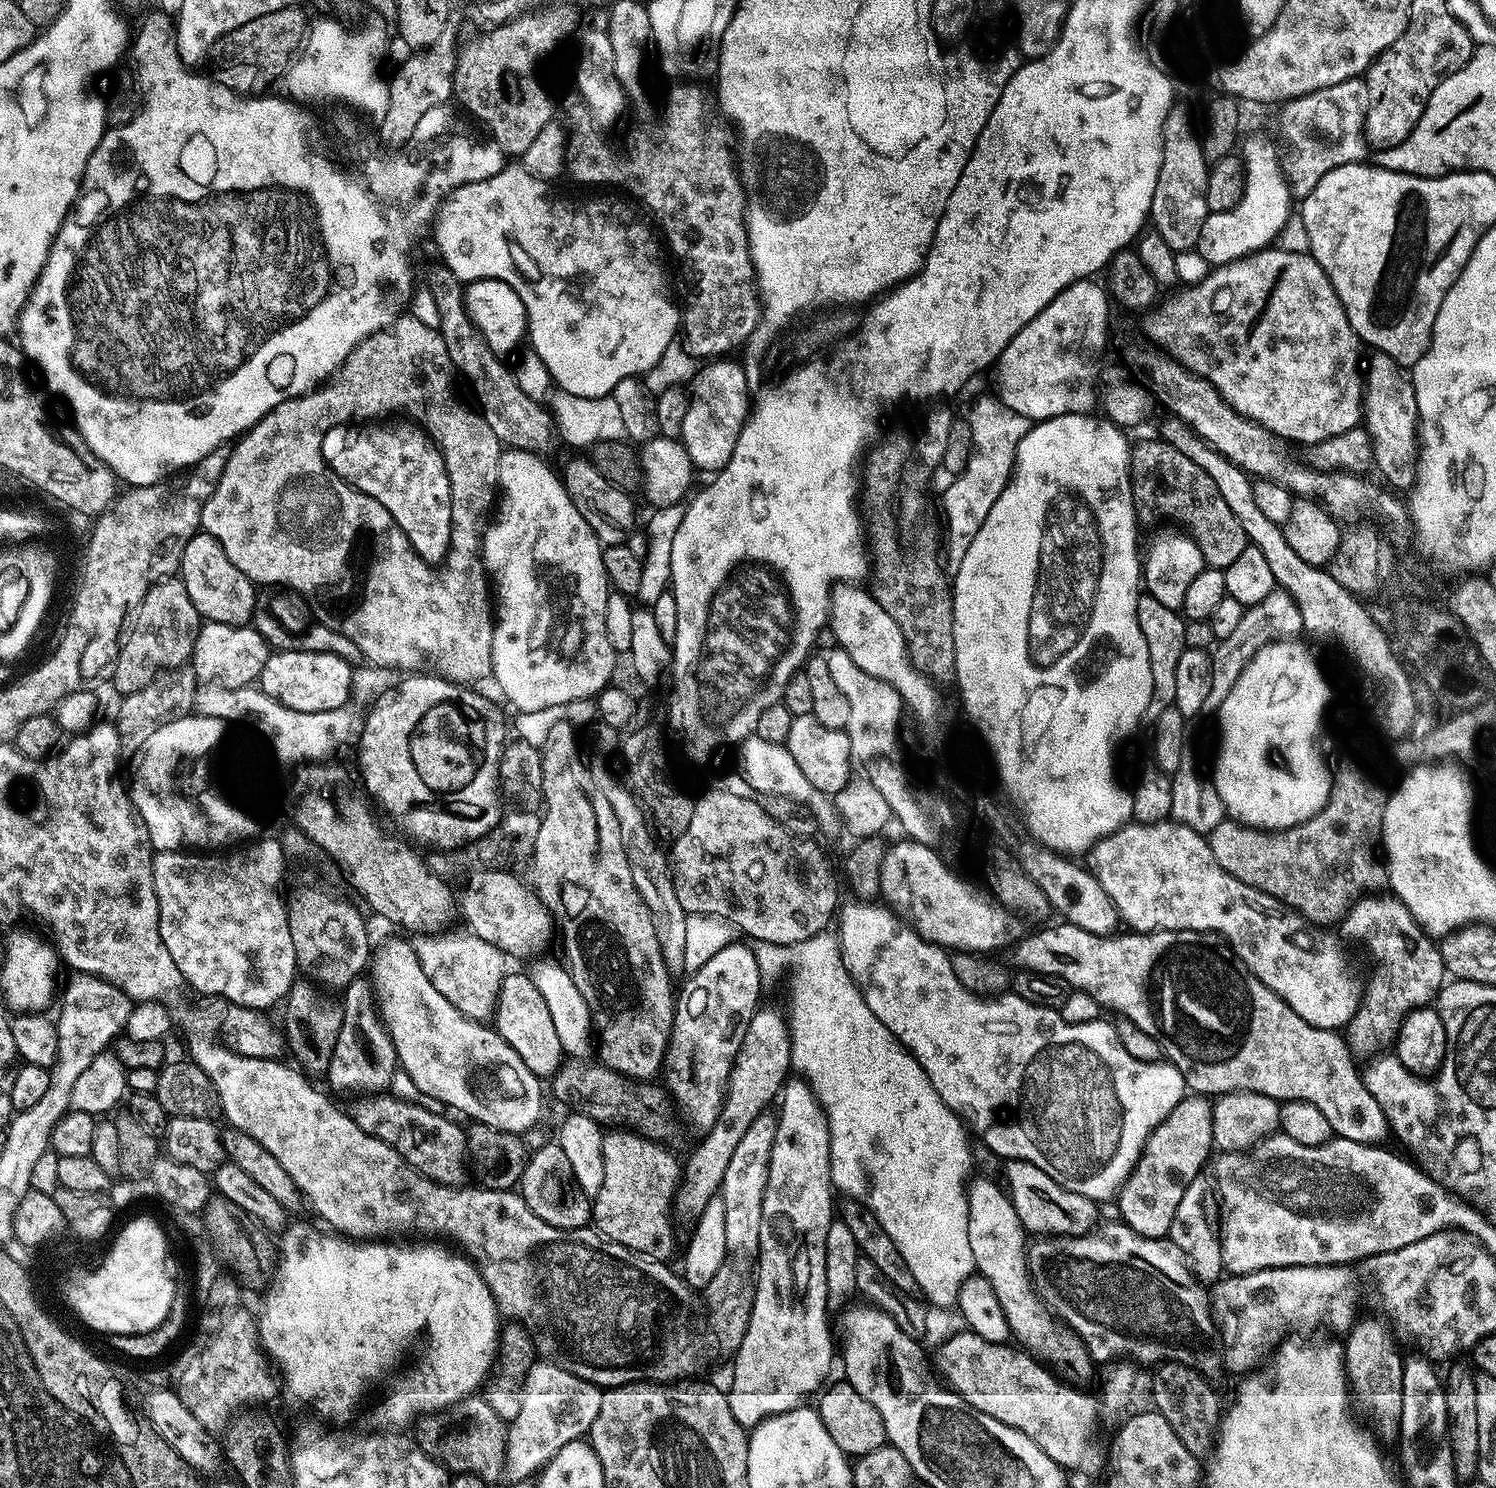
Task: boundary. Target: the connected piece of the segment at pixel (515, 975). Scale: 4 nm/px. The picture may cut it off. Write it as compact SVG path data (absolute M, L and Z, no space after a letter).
M509 971L500 984L494 1001L494 1027L497 1034L515 1050L518 1058L522 1058L522 1062L535 1076L551 1077L560 1067L562 1051L550 1011L531 978L523 971Z

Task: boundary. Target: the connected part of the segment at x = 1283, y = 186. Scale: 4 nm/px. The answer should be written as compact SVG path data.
M1276 168L1268 172L1268 176L1244 177L1244 196L1230 212L1209 212L1208 218L1202 222L1202 234L1198 238L1195 251L1200 252L1208 266L1229 264L1250 256L1261 248L1269 247L1272 240L1280 232L1280 227L1288 220L1288 200L1290 187L1285 173Z

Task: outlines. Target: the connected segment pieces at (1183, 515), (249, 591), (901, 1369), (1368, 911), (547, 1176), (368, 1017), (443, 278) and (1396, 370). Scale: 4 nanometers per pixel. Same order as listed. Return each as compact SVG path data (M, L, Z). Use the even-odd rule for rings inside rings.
M1153 438L1138 443L1132 449L1132 494L1141 505L1153 508L1164 516L1181 520L1188 534L1200 545L1205 565L1226 569L1242 550L1250 547L1242 522L1234 518L1234 510L1226 506L1226 498L1218 494L1214 478L1202 470L1202 466L1190 462L1186 454L1174 450L1165 440Z
M193 535L191 544L186 546L182 565L182 579L188 588L190 602L194 602L198 614L205 621L248 624L258 607L257 585L249 576L242 574L242 570L238 570L238 566L234 566L230 558L226 558L226 550L222 550L213 536L199 535Z
M859 1302L848 1307L840 1318L840 1332L838 1328L838 1342L842 1344L842 1366L845 1381L854 1386L858 1394L870 1402L878 1414L883 1418L883 1428L887 1443L896 1448L906 1462L909 1462L911 1470L920 1468L920 1430L918 1420L912 1420L913 1416L913 1392L923 1392L926 1389L926 1378L924 1372L924 1354L919 1346L920 1342L906 1334L900 1326L888 1314L876 1305L866 1302ZM902 1418L910 1418L908 1426L902 1430Z
M1365 894L1355 900L1338 924L1345 937L1366 940L1380 962L1370 992L1365 993L1360 1008L1346 1026L1348 1046L1356 1054L1375 1053L1378 1050L1375 1048L1382 1044L1391 1045L1399 1033L1401 1020L1414 1009L1431 1005L1446 983L1439 943L1424 931L1397 896L1376 895L1380 894Z
M558 1142L544 1144L536 1153L527 1157L522 1173L518 1193L530 1210L542 1218L551 1227L569 1230L583 1229L592 1219L592 1200L576 1184L574 1170L570 1170L570 1161L566 1159L566 1150Z
M354 979L342 989L342 1030L338 1030L334 1058L330 1058L326 1073L330 1087L351 1094L374 1094L387 1089L392 1083L392 1075L398 1070L394 1042L381 1020L373 981L364 979Z
M437 264L428 274L426 287L430 290L434 297L434 302L437 303L439 314L439 330L442 334L443 341L446 345L446 352L450 354L453 369L460 375L464 376L468 382L472 394L478 404L478 414L487 424L492 436L499 442L504 443L504 446L520 448L524 451L541 451L541 446L546 445L550 440L550 430L552 431L554 422L551 413L542 404L529 397L522 390L517 375L513 374L504 366L505 361L494 354L487 345L486 340L477 327L474 326L469 318L467 310L464 306L464 284L463 281L457 278L456 275L442 264Z
M1373 351L1372 361L1367 361L1364 381L1364 411L1362 413L1363 427L1367 428L1372 437L1372 449L1376 455L1375 467L1393 484L1391 487L1413 487L1416 479L1418 463L1418 433L1420 431L1420 415L1418 402L1414 394L1409 373L1401 368L1394 358Z

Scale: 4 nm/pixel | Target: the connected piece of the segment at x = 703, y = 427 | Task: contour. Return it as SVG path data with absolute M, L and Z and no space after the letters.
M716 358L697 371L690 383L686 422L682 422L680 440L690 454L693 465L707 474L715 474L725 468L734 454L738 434L750 415L750 386L744 377L744 369L732 358Z

